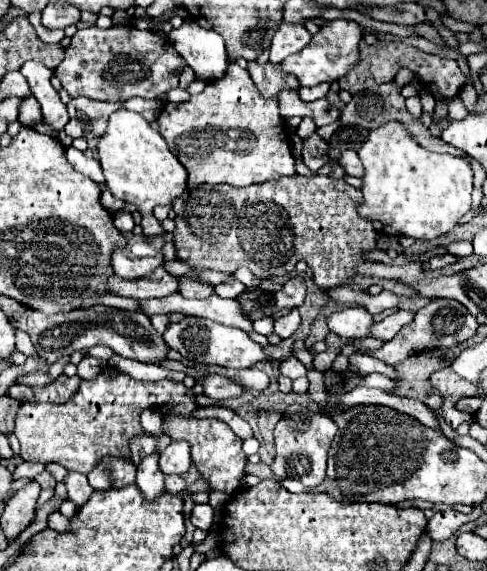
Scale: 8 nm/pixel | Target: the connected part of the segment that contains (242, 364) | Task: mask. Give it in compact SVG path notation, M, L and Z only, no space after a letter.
M185 317L179 323L171 323L169 329L163 335L165 343L179 351L185 359L195 361L195 363L205 363L205 365L221 365L221 367L231 367L231 369L245 369L245 367L253 367L255 363L269 359L261 345L255 343L245 331L235 329L235 327L227 327L203 317Z

